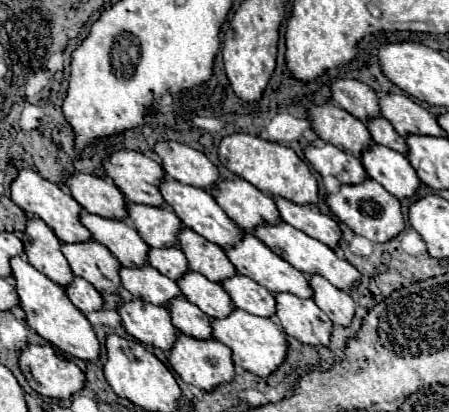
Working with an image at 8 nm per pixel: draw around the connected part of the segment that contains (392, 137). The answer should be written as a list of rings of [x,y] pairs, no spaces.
[[[374,118],[366,126],[368,126],[368,130],[372,134],[372,140],[376,144],[388,146],[388,148],[392,148],[392,150],[396,150],[400,154],[408,152],[408,146],[406,146],[404,138],[394,130],[394,126],[386,118]]]

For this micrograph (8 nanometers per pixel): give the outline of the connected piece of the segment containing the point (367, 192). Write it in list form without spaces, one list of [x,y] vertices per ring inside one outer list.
[[[368,178],[362,184],[342,186],[340,192],[328,196],[328,206],[346,226],[350,226],[356,234],[360,234],[372,242],[388,242],[404,230],[400,200],[396,196],[392,196],[382,184],[378,184],[372,178]]]

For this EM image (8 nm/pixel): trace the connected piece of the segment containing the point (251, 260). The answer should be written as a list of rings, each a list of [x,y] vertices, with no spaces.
[[[246,234],[242,238],[242,242],[238,246],[234,246],[234,248],[228,248],[226,254],[228,254],[230,262],[236,266],[238,274],[252,278],[254,282],[262,284],[264,288],[268,288],[274,294],[278,294],[278,292],[290,292],[290,294],[300,296],[300,298],[312,298],[312,294],[314,294],[312,288],[310,288],[310,284],[308,284],[308,278],[302,272],[298,272],[294,266],[290,266],[286,260],[282,260],[278,254],[274,254],[254,234]]]

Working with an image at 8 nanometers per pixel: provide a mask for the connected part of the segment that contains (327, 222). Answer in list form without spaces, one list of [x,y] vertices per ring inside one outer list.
[[[274,198],[274,200],[286,224],[302,230],[304,234],[324,242],[330,248],[336,248],[336,244],[342,238],[342,230],[336,220],[332,220],[330,216],[322,214],[318,208],[312,206],[300,206],[284,198]]]

